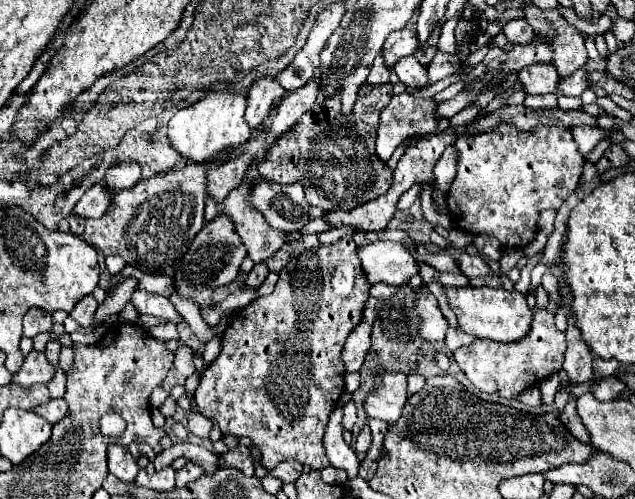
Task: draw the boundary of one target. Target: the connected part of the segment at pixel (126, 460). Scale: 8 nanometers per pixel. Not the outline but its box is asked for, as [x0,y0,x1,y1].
[108,444,138,482]

